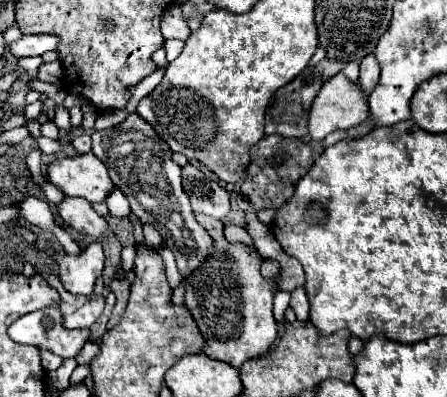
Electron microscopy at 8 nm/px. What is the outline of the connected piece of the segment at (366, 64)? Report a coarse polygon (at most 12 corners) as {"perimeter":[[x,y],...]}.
{"perimeter":[[375,54],[361,60],[359,86],[371,94],[379,82]]}

